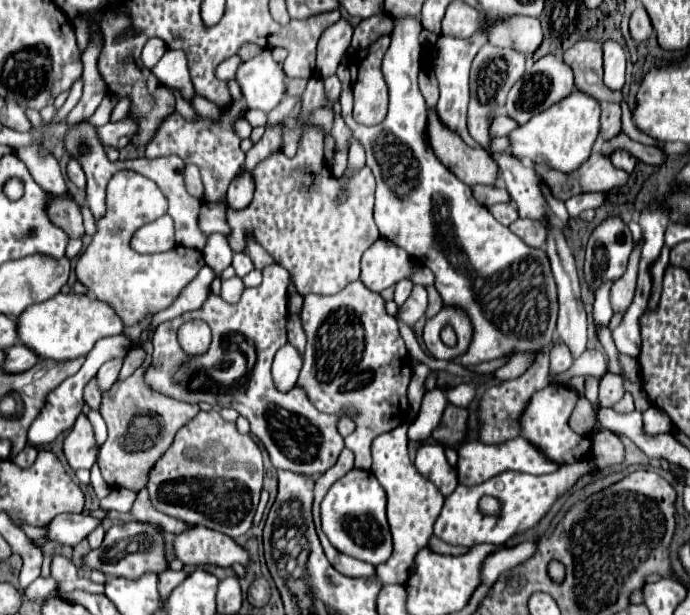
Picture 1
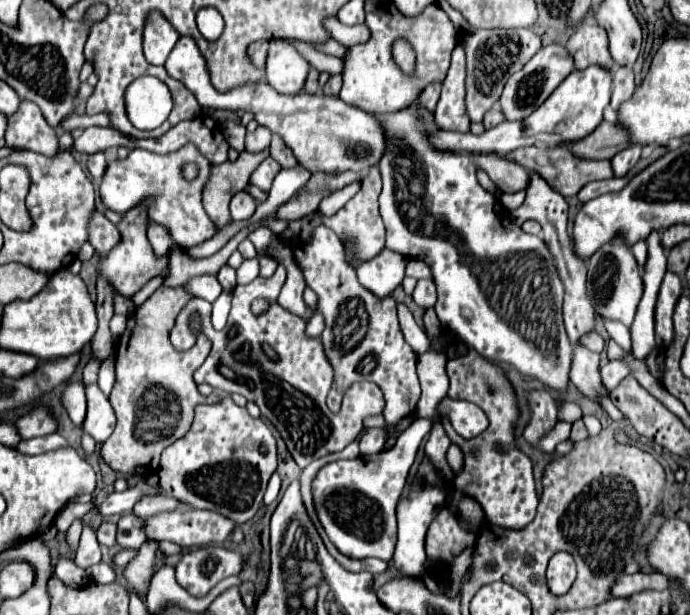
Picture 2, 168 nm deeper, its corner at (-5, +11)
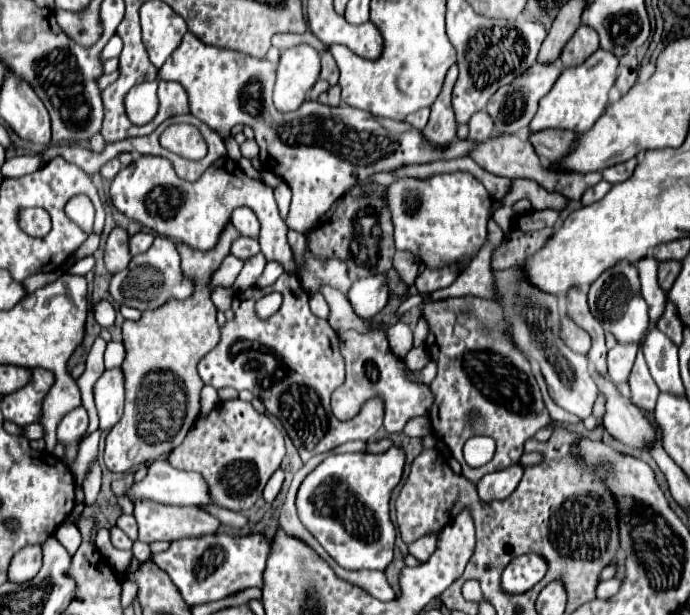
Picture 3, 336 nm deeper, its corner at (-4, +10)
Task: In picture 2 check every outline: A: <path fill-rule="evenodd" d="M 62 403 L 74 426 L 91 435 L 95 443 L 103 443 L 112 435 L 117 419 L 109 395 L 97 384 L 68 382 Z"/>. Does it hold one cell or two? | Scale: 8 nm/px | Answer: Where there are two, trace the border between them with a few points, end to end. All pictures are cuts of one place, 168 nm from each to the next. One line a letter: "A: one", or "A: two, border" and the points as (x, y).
A: two, border (85, 386), (86, 414), (81, 427)

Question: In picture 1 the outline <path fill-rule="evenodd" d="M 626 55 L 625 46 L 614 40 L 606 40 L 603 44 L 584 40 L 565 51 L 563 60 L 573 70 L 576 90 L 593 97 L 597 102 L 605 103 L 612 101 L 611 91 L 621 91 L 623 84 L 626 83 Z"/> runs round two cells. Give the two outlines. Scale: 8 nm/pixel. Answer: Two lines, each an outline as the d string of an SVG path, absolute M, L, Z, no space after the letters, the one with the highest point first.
M593 40L581 41L563 54L565 64L573 70L576 90L600 103L613 99L613 93L603 84L603 57L602 44Z
M606 40L602 44L603 57L603 84L610 91L621 91L626 83L626 55L623 44L614 40Z

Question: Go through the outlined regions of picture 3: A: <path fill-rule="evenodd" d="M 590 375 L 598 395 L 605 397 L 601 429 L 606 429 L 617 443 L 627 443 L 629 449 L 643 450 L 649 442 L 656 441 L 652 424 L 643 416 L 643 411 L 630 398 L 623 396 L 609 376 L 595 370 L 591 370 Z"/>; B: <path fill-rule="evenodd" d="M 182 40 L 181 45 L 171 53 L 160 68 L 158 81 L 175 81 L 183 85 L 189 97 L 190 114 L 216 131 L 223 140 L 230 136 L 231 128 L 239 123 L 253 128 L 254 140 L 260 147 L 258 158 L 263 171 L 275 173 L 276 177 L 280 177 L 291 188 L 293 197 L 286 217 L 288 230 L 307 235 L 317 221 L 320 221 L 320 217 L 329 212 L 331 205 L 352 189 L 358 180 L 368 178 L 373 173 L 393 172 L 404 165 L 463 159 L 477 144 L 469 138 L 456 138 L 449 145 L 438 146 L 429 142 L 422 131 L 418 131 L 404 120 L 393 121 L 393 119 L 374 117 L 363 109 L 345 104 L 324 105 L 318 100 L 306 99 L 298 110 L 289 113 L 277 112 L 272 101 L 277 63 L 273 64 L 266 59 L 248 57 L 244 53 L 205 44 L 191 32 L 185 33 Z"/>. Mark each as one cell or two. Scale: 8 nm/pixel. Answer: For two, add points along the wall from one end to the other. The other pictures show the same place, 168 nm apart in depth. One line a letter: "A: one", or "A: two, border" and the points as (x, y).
A: one
B: one

